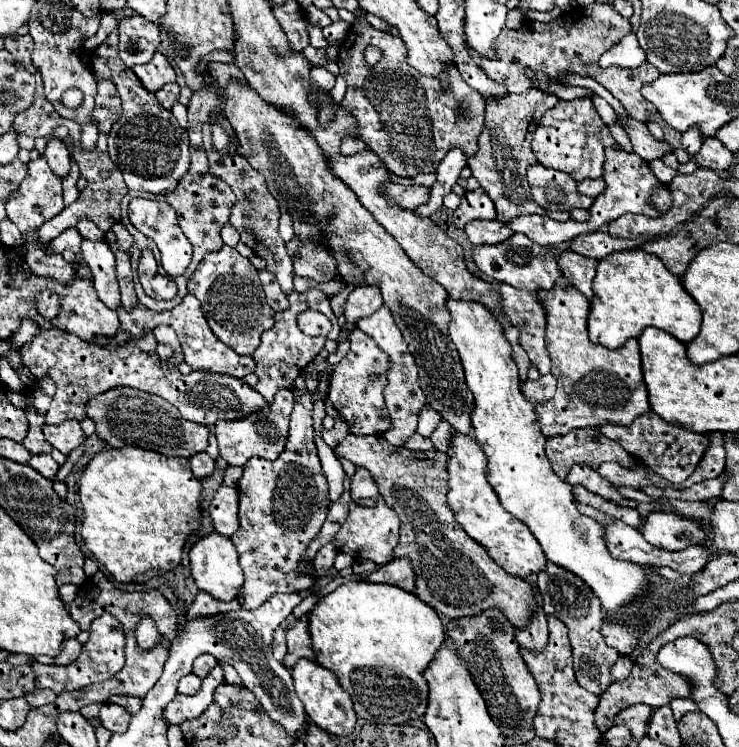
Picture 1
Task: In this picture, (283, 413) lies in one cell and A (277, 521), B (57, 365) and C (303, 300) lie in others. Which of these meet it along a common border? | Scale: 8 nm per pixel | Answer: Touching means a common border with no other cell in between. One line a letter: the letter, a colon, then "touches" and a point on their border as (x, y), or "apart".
A: touches (286, 438)
B: touches (240, 418)
C: touches (278, 390)

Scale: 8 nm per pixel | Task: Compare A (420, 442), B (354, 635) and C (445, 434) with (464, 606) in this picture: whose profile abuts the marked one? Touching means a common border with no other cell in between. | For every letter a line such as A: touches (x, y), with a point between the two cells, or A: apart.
A: touches (416, 450)
B: touches (425, 603)
C: touches (439, 450)

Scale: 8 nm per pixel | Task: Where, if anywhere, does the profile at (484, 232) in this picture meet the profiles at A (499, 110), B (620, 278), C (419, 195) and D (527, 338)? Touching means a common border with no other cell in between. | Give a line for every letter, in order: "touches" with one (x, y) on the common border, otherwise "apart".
A: touches (501, 222)
B: apart
C: apart
D: apart

